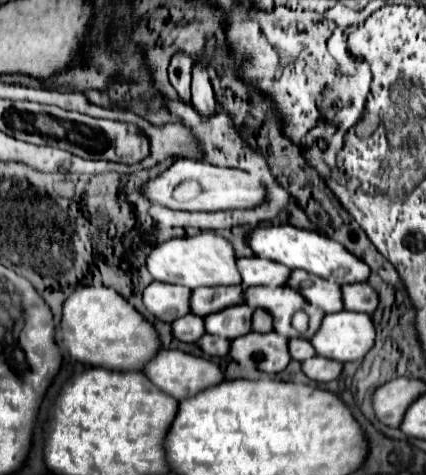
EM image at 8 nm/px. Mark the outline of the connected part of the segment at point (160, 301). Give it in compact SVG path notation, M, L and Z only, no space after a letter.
M151 282L143 292L143 304L157 320L173 322L189 312L189 294L185 286Z

